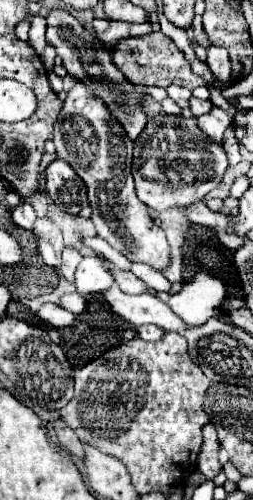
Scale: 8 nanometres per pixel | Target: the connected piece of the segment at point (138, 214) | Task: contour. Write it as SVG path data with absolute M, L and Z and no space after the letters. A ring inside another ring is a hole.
M76 81L76 85L68 91L52 135L58 159L66 161L88 187L92 223L98 237L108 241L130 261L146 263L156 271L166 271L170 265L168 239L148 215L148 207L140 203L134 193L134 179L130 171L132 141L118 125L118 121L110 117L110 111L102 107L102 101L92 97L82 81Z

